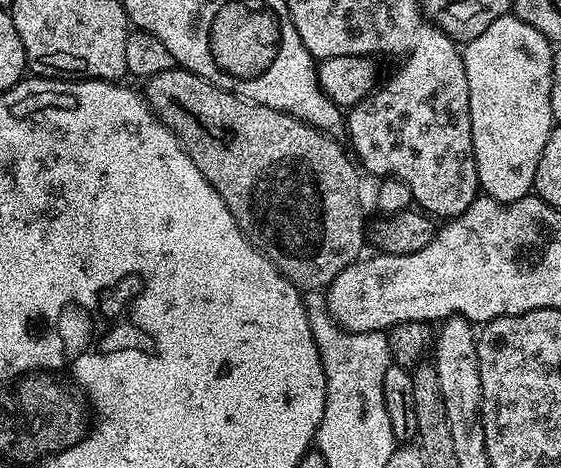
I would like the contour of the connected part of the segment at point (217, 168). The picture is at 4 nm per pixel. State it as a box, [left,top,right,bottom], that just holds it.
[143,67,367,291]

